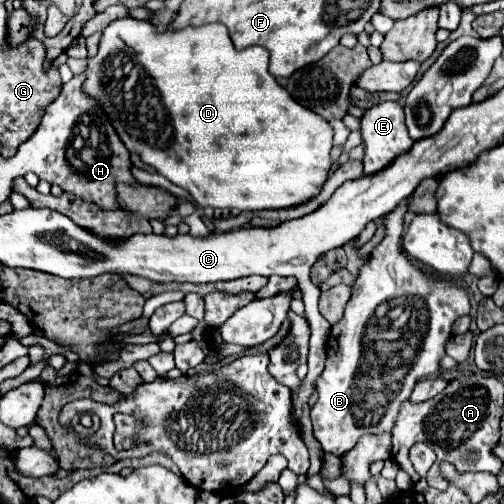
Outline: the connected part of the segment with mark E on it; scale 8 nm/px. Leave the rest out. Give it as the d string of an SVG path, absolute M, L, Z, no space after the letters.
M380 102L368 108L360 118L360 134L364 144L364 174L374 174L382 170L390 164L390 160L394 160L394 156L406 152L406 148L414 144L404 126L404 110L398 102Z

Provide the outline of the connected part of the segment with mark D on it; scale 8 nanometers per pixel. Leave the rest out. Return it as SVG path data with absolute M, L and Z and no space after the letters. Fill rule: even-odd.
M132 16L128 18L120 18L120 20L114 20L102 34L100 38L100 44L98 44L98 54L92 56L92 58L86 58L86 80L84 80L84 94L94 98L102 108L104 108L105 114L110 119L111 124L115 128L120 140L124 142L124 146L128 148L128 152L134 152L140 156L142 162L154 166L162 176L166 176L170 182L182 186L184 190L190 192L190 196L194 198L194 202L198 204L198 208L206 208L206 206L212 206L212 208L238 208L238 210L268 210L268 208L290 208L290 206L296 206L296 204L302 204L306 202L308 198L312 198L314 194L320 192L322 184L326 182L326 176L328 176L328 170L332 166L330 162L330 150L332 150L332 128L330 124L322 118L322 116L316 116L316 112L308 112L308 108L296 104L296 100L292 100L292 96L288 96L288 92L270 76L268 72L268 52L260 46L252 46L252 48L246 48L246 50L234 50L232 46L232 40L230 40L230 34L228 34L228 28L220 22L212 22L212 24L204 24L204 26L186 26L186 28L172 28L172 24L168 24L164 30L158 30L156 24L150 24L150 20L136 20ZM112 52L124 52L132 62L140 64L140 74L138 78L134 78L132 82L132 90L140 96L138 100L144 98L144 102L138 102L138 104L146 104L148 108L144 110L144 128L125 128L122 124L122 116L120 116L120 110L114 108L112 104L112 94L106 92L106 74L102 74L102 66L104 66L104 60L108 56L112 56Z

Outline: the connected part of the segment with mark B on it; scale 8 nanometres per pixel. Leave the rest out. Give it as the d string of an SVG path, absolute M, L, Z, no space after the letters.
M406 200L394 208L386 218L386 236L372 250L368 264L360 268L354 284L354 294L338 324L332 326L326 346L326 368L316 380L316 402L310 408L314 436L324 452L342 456L366 434L390 432L396 424L400 406L412 394L418 380L440 372L440 360L446 356L446 342L452 338L452 324L456 318L470 312L468 292L452 282L432 280L422 270L414 268L400 246L402 216L406 214Z

